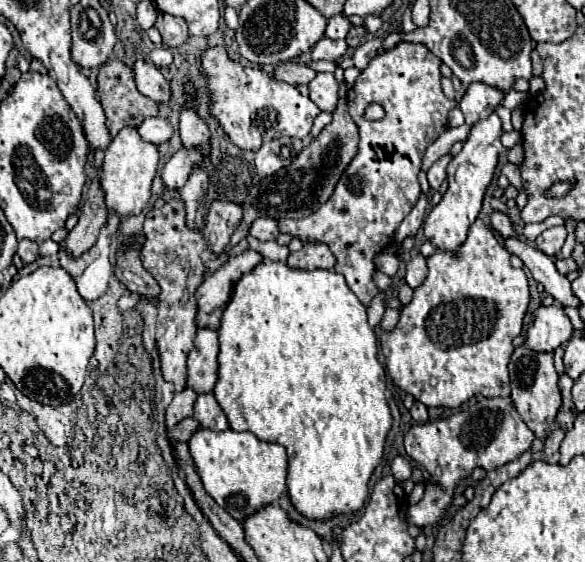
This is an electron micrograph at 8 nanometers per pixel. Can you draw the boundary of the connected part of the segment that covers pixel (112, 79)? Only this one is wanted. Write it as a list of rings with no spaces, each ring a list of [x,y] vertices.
[[[113,59],[105,65],[101,65],[99,69],[99,75],[97,75],[97,95],[99,95],[99,101],[103,105],[103,111],[107,115],[107,127],[109,127],[109,133],[115,137],[123,127],[131,125],[131,127],[139,127],[143,123],[143,119],[147,117],[155,117],[157,115],[157,105],[155,101],[151,101],[149,97],[143,97],[137,87],[135,87],[135,73],[133,73],[133,67],[119,61],[119,59]]]

